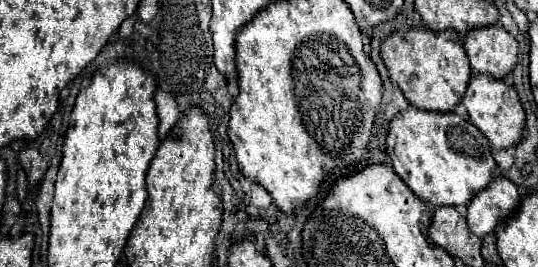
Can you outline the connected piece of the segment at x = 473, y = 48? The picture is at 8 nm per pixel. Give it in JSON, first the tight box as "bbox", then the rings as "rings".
{"bbox":[466,27,518,79],"rings":[[[478,27],[466,35],[466,55],[476,73],[504,79],[510,75],[518,61],[518,41],[502,27]]]}

